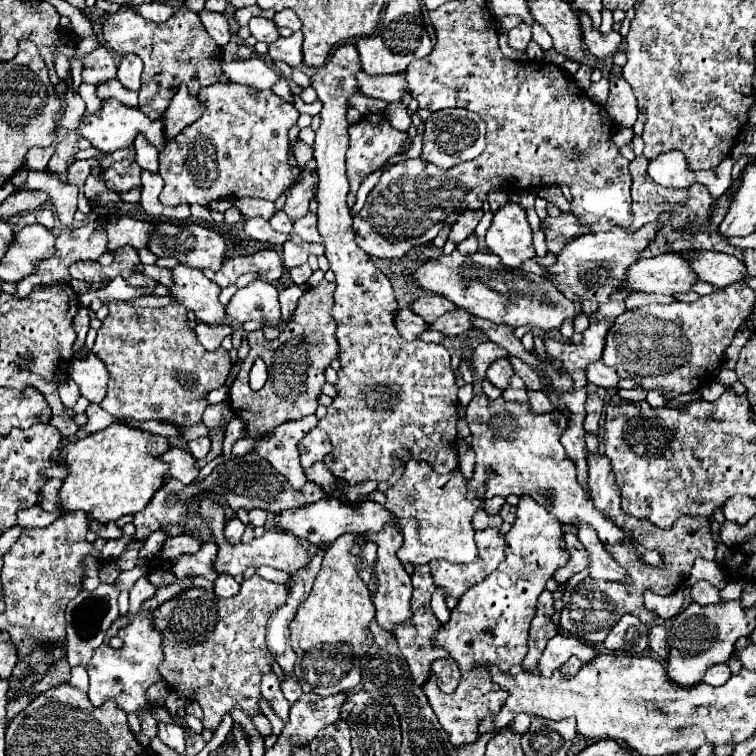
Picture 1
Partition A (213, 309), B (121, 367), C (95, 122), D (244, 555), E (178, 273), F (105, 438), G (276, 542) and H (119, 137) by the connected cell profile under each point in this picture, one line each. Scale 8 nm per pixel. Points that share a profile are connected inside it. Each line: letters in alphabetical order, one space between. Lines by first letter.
A E
B
C H
D G
F

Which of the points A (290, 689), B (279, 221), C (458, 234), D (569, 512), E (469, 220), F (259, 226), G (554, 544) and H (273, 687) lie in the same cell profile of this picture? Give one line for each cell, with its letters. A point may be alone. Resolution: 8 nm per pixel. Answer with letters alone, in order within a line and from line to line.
A
B
C E
D
F
G
H

